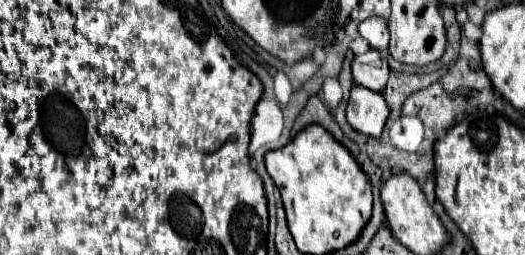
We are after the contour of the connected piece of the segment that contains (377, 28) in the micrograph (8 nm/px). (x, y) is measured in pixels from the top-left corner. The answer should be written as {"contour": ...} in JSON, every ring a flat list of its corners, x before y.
{"contour":[[370,16,368,20,360,22,358,26,360,36,376,50,386,52,388,42,390,42,390,32,388,32,388,20,382,16]]}

